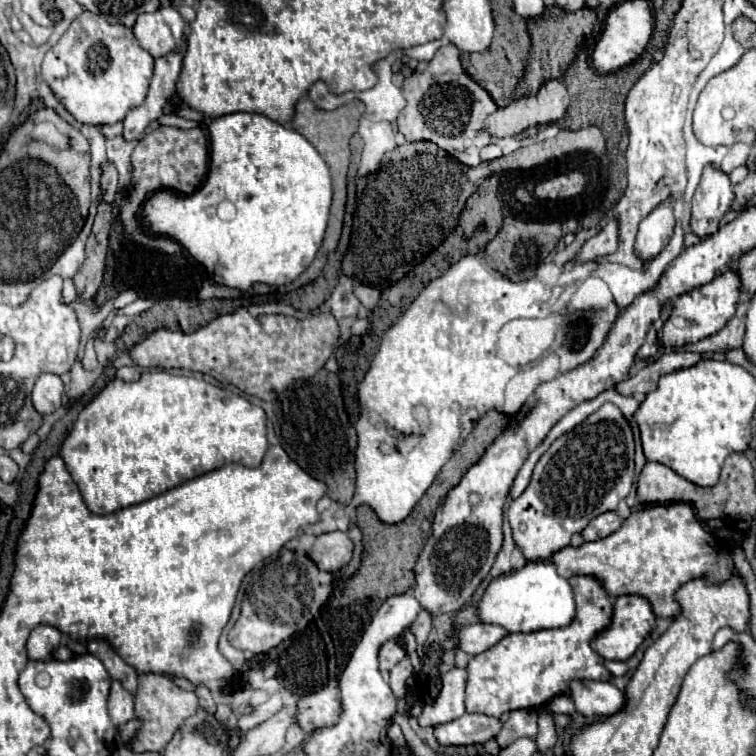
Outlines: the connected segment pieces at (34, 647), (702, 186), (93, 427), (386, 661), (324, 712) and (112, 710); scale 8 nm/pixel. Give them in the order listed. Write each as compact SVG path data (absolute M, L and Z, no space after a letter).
M41 624L37 626L29 640L27 640L27 654L29 660L51 660L53 658L53 650L59 646L61 642L61 632L53 626Z
M707 168L693 196L691 232L707 238L719 230L719 222L733 204L733 186L729 176L717 168Z
M157 369L143 372L137 382L109 382L101 394L79 412L71 432L61 444L61 458L65 460L87 508L93 514L111 514L231 462L249 468L259 466L269 446L265 424L267 416L263 408L206 382L203 374L181 369Z
M389 640L379 648L379 668L391 670L405 656L403 646L397 640Z
M323 686L321 690L307 694L299 700L299 716L297 722L305 732L313 732L317 728L335 726L341 714L341 698L337 686Z
M115 680L111 684L109 698L107 698L107 710L109 710L109 716L111 716L113 724L119 726L119 724L125 724L127 720L131 720L131 716L135 716L133 706L135 704L133 704L131 694Z

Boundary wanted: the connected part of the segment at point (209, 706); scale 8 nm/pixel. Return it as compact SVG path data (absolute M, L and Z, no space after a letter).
M201 686L199 690L195 690L195 694L197 694L197 698L199 698L201 708L203 708L207 714L213 714L213 712L215 712L215 700L213 700L211 692L209 692L205 686Z

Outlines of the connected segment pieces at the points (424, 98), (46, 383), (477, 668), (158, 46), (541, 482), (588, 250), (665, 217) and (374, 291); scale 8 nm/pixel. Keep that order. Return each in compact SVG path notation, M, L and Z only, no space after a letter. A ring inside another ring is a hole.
M447 44L447 46L439 48L435 52L433 60L429 62L429 66L423 72L413 72L411 76L405 78L401 90L403 90L403 96L407 100L407 106L399 112L397 128L405 136L405 140L409 140L409 142L431 140L439 148L447 150L451 156L455 156L459 162L463 162L467 166L479 166L481 164L479 150L491 142L491 136L489 136L489 132L485 130L483 124L485 124L485 118L497 110L497 106L495 106L493 98L489 96L489 92L485 88L481 88L465 72L465 68L461 64L461 52L459 52L459 48L455 44Z
M41 374L31 392L33 406L41 416L55 412L61 406L61 396L63 396L63 382L57 374Z
M571 576L569 584L573 588L575 604L577 604L575 620L569 626L555 628L555 630L537 630L529 634L507 634L495 646L491 646L489 650L469 660L467 664L469 680L467 680L467 698L465 698L467 712L479 712L479 714L499 718L503 712L511 712L511 710L543 708L555 696L569 694L569 682L573 680L611 680L613 678L611 672L605 668L603 656L591 648L591 640L599 632L607 630L611 624L611 616L613 616L611 596L603 588L601 580L595 576Z
M159 8L157 12L143 14L137 18L133 26L133 34L143 50L147 50L153 58L167 56L169 52L179 52L181 46L181 16L177 14L177 22L173 26L173 20L167 18L169 8ZM175 28L175 34L173 34Z
M607 402L595 414L591 414L583 424L573 428L571 432L557 438L551 448L539 458L531 482L525 492L509 504L509 522L513 528L513 538L517 546L523 550L527 560L547 560L553 552L569 546L569 540L575 532L581 532L595 516L615 510L621 500L627 498L633 476L635 476L635 444L633 432L621 410Z
M609 218L607 224L593 236L589 238L581 252L577 254L577 258L581 262L589 262L589 260L599 260L611 252L617 250L617 242L619 242L619 224L617 224L617 218Z
M673 198L663 200L649 216L645 216L639 224L639 234L635 240L635 252L639 252L641 260L657 256L663 246L669 242L675 226L673 218Z
M360 284L357 286L357 290L355 290L355 295L361 300L361 304L363 304L365 308L373 310L380 300L381 291L377 288L373 288L373 286Z

